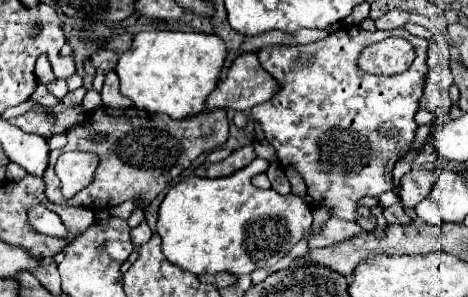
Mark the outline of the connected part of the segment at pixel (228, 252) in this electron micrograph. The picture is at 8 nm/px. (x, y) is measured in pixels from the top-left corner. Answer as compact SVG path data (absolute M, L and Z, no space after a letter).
M255 158L248 166L238 170L226 178L198 178L188 176L176 186L172 186L160 204L158 210L158 234L162 238L162 252L164 256L178 268L194 272L194 274L216 274L216 272L230 272L236 276L252 274L260 268L274 266L286 252L302 240L312 224L312 214L308 204L306 206L284 206L284 196L274 190L260 190L252 184L252 178L266 172L269 162L263 158Z

